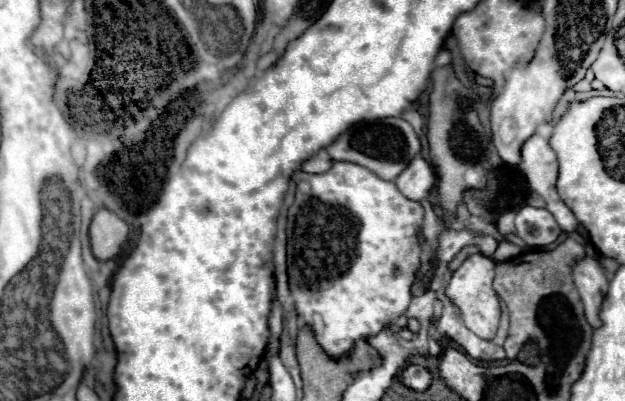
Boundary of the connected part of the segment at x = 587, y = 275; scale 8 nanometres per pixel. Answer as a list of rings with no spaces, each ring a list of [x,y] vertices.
[[[584,256],[572,266],[572,280],[584,304],[586,320],[592,328],[600,326],[600,304],[608,292],[608,278],[596,256]]]

